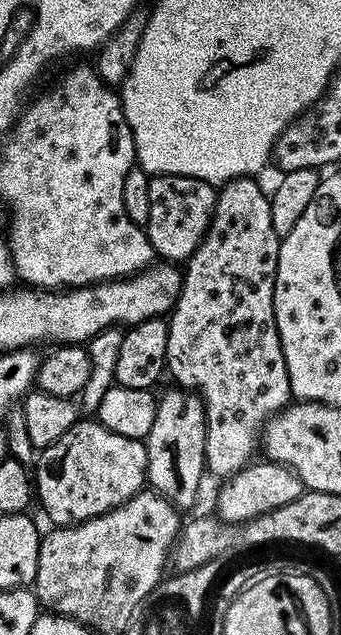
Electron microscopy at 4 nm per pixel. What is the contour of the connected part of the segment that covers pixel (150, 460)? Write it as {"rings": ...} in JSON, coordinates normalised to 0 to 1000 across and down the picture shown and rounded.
{"rings":[[[507,614],[460,624],[457,663],[446,663],[422,693],[428,753],[437,765],[507,798],[543,802],[578,789],[604,742],[604,639],[566,616]]]}

